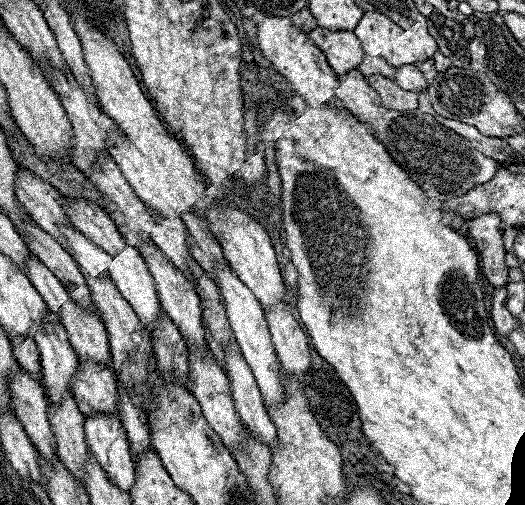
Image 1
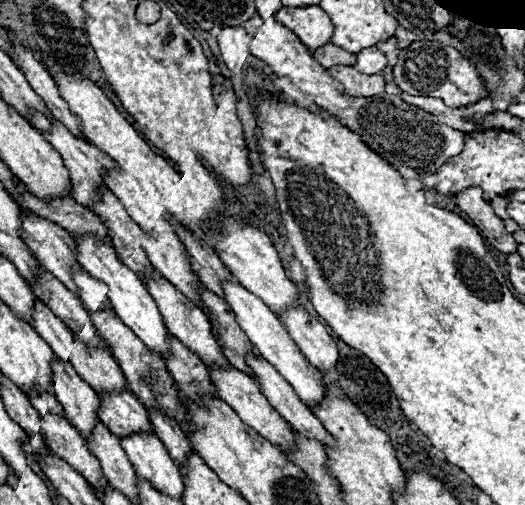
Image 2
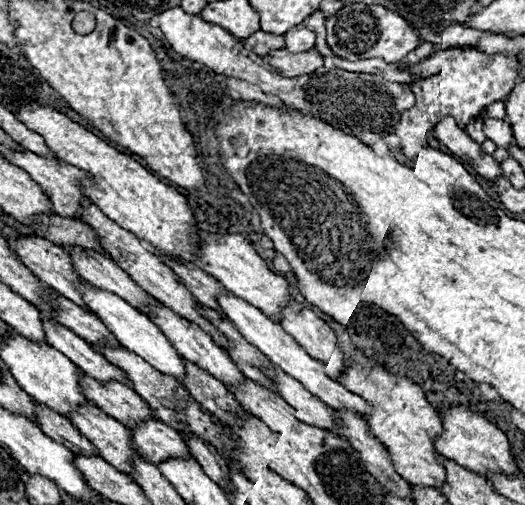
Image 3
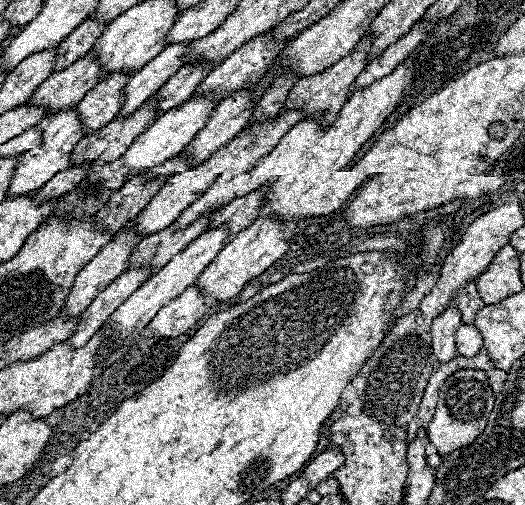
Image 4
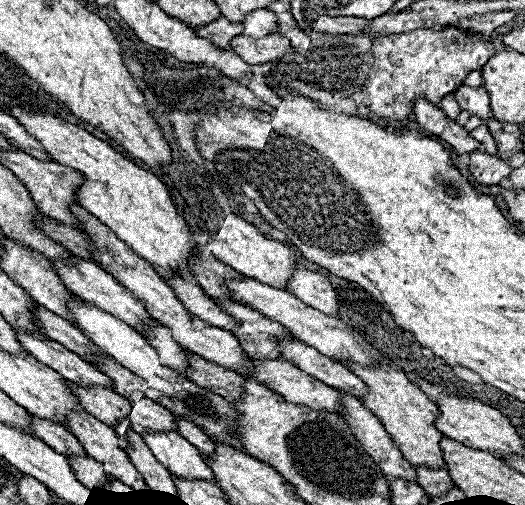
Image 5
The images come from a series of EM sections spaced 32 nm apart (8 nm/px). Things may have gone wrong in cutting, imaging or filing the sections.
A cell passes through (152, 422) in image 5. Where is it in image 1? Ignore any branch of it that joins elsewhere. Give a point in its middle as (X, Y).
(95, 389)

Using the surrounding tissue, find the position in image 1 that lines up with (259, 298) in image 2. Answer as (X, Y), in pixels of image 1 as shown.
(253, 295)

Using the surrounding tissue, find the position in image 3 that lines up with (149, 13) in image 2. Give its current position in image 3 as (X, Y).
(86, 23)

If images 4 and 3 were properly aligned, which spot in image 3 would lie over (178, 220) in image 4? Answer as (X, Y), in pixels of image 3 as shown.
(229, 350)

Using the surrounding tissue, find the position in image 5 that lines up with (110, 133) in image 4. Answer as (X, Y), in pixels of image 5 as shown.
(123, 389)

